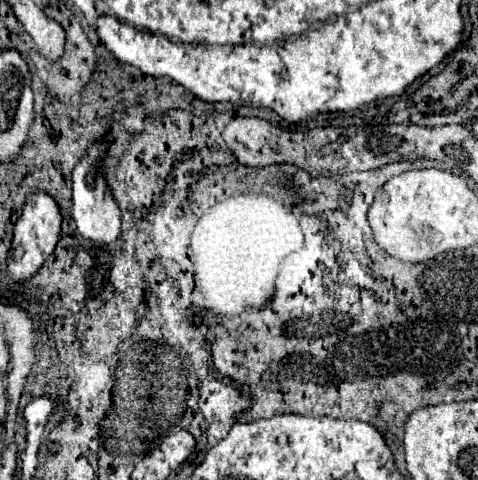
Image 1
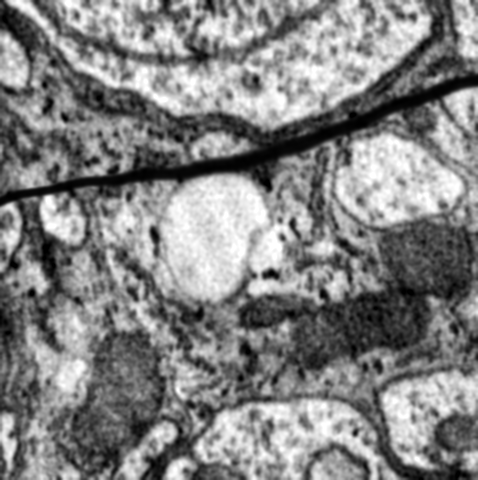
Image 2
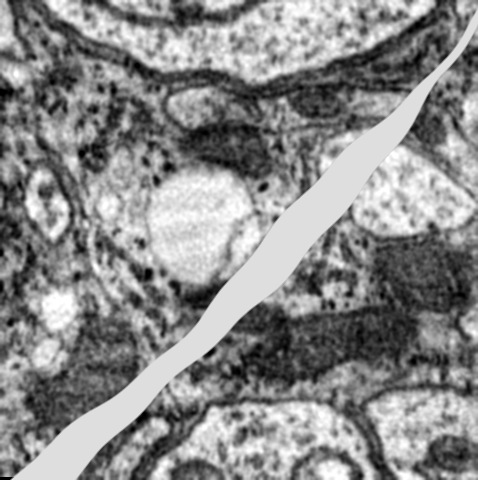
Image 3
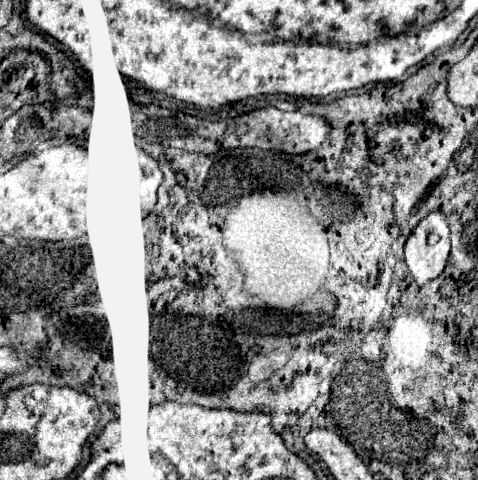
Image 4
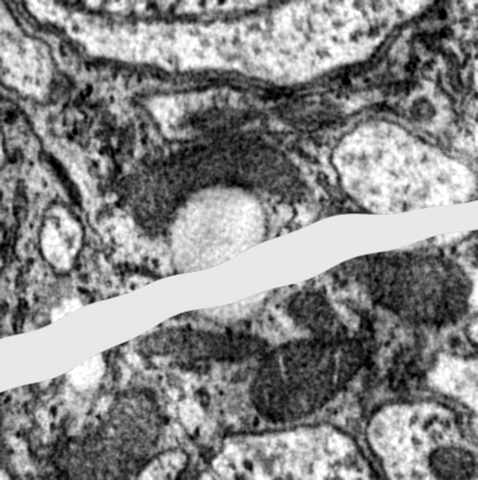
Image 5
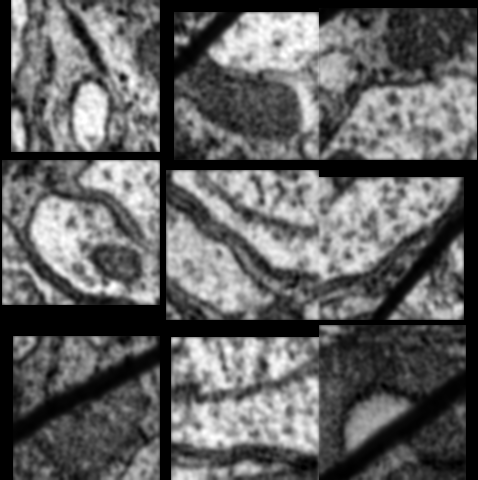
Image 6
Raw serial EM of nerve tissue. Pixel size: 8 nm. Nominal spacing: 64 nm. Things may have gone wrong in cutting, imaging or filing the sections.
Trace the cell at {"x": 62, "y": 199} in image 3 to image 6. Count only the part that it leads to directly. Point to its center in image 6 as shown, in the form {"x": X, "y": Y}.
{"x": 90, "y": 110}

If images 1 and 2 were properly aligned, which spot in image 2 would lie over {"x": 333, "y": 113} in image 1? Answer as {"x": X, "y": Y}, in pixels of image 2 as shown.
{"x": 302, "y": 120}

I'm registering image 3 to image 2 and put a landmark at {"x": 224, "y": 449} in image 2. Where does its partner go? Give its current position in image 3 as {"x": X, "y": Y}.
{"x": 212, "y": 445}

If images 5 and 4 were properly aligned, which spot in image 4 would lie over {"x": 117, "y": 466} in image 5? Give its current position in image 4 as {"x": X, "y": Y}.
{"x": 378, "y": 446}

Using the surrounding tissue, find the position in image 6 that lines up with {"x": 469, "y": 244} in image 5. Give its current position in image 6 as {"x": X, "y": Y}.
{"x": 309, "y": 67}

